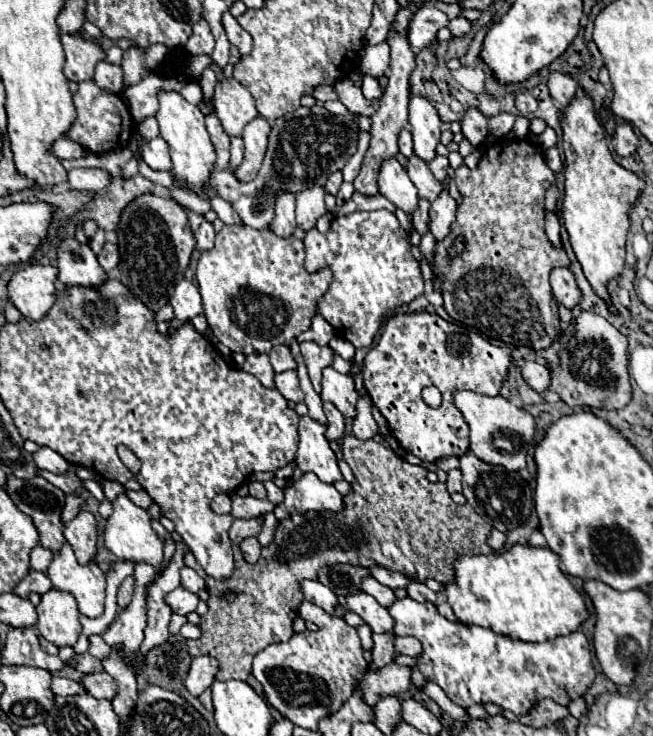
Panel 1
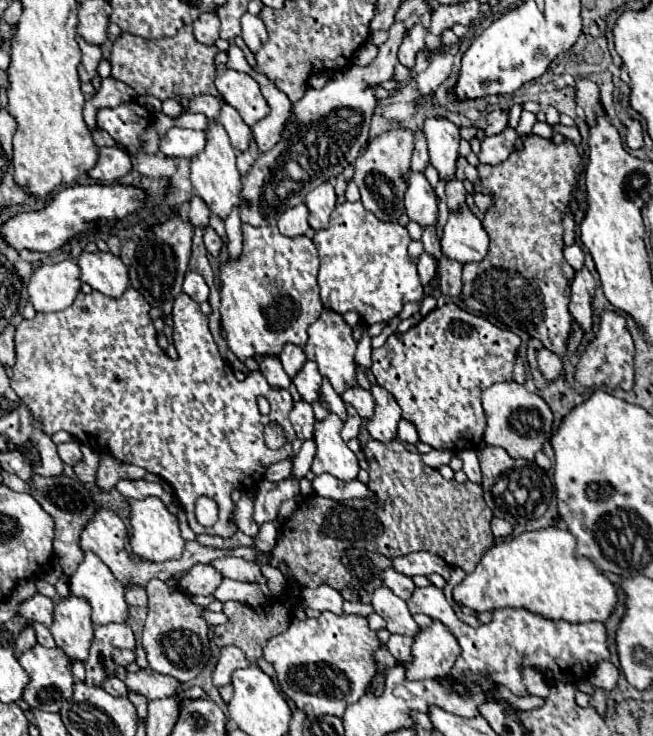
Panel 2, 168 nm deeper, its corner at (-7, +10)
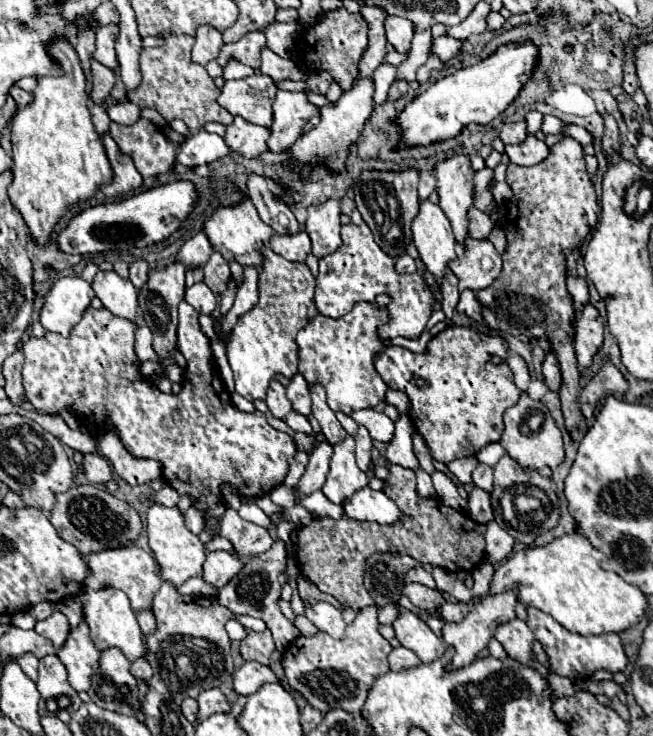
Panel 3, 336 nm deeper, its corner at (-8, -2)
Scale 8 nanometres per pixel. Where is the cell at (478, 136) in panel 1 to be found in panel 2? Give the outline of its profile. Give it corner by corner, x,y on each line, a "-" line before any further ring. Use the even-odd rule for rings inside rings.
495,109
491,113
487,113
487,127
485,127
485,135
495,135
495,133
501,133
505,131
507,127
507,121
509,121
509,115
501,109

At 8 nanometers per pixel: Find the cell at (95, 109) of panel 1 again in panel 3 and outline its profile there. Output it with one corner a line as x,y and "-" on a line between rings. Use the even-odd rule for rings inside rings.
138,119
134,125
110,123
110,135
120,151
132,157
142,177
162,175
172,169
178,143
172,143
152,121

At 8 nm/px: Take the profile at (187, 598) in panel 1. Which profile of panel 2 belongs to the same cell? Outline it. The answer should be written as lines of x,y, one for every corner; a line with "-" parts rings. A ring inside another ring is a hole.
211,563
193,565
179,583
187,595
211,595
221,583
223,575

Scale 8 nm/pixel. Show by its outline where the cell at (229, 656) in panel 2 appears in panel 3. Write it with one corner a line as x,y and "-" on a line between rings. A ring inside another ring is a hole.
246,661
240,669
236,669
232,685
238,695
252,695
262,683
276,683
276,675
270,667
260,665
256,661

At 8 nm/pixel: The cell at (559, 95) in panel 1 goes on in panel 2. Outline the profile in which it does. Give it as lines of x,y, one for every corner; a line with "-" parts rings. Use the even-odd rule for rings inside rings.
579,79
575,89
577,89
575,101
579,107
583,107
585,117
587,117
587,125
593,125
597,119
597,113
603,109
601,97
599,97
599,87
589,79

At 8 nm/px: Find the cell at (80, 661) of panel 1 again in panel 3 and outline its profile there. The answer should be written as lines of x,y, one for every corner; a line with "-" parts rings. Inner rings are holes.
136,659
136,661
132,661
130,671
132,671
132,675
134,675
136,679
142,679
142,681
148,681
148,679
152,677
152,667
148,665
146,659

